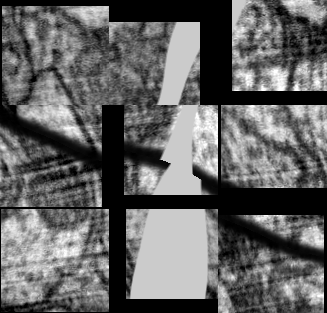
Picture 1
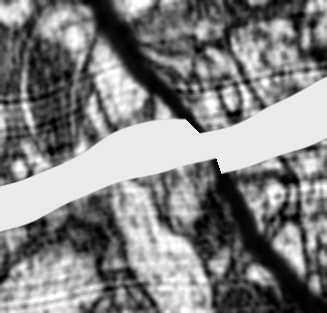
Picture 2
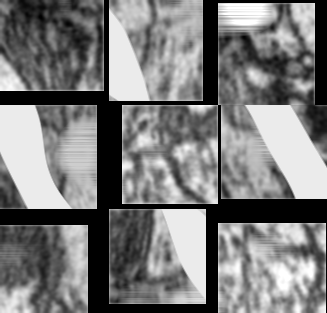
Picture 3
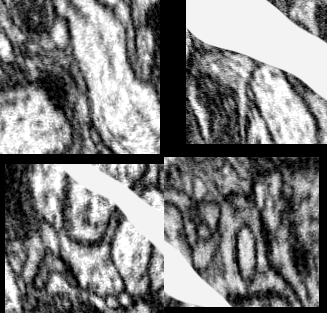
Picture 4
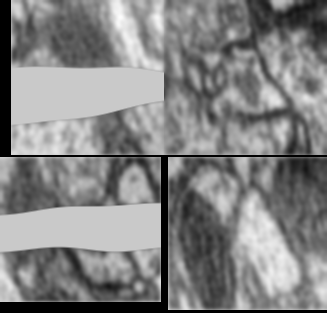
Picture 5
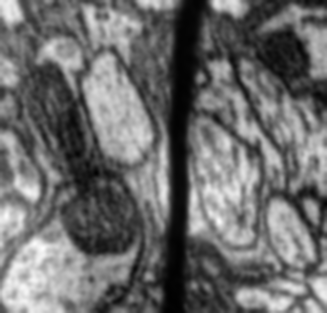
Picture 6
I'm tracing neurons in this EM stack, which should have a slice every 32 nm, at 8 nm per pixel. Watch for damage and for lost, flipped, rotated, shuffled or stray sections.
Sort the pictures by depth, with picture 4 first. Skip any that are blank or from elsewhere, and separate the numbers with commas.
4, 2, 5, 3, 1, 6

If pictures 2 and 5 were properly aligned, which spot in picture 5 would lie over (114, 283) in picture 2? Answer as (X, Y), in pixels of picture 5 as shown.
(108, 145)

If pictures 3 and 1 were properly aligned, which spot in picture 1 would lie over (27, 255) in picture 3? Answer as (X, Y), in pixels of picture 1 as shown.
(67, 200)

